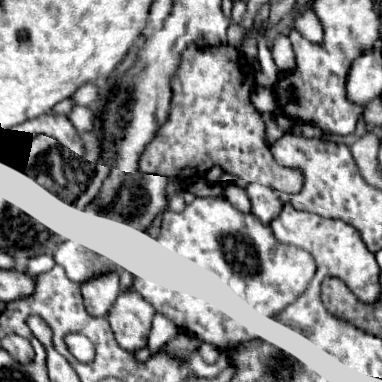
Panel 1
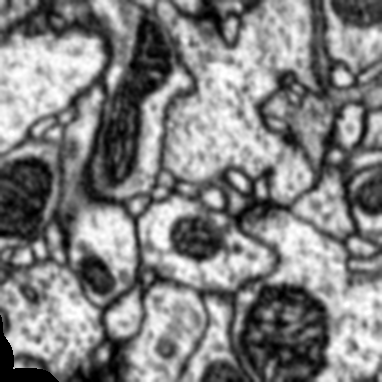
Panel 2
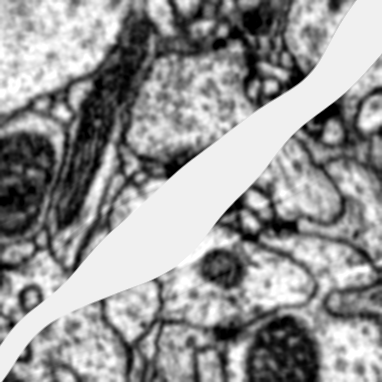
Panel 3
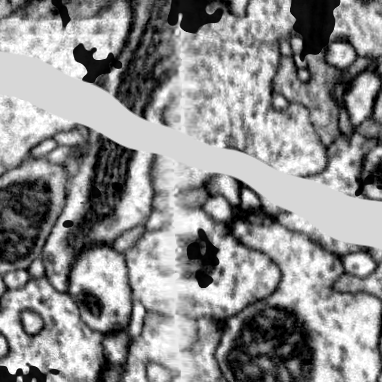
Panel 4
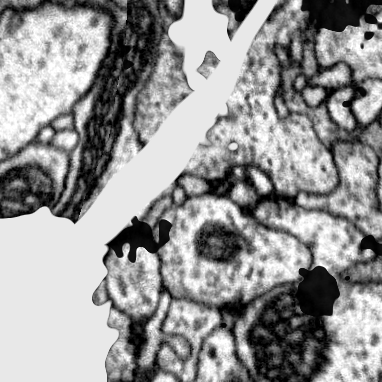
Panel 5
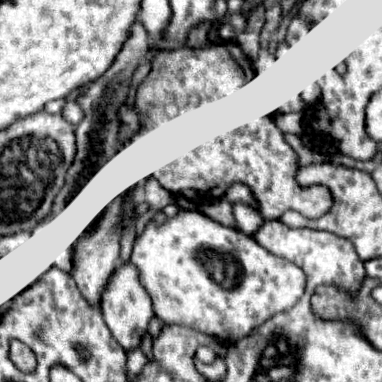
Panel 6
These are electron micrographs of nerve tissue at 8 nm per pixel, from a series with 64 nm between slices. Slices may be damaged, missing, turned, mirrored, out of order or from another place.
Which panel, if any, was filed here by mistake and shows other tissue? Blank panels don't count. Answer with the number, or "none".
none

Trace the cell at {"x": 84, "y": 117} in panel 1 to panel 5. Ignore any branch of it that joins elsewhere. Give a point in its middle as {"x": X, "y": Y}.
{"x": 69, "y": 141}

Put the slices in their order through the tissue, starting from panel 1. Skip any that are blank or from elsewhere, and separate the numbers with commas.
1, 6, 3, 5, 4, 2

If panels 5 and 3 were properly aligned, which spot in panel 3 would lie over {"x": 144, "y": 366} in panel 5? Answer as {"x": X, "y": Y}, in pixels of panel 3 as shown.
{"x": 135, "y": 379}

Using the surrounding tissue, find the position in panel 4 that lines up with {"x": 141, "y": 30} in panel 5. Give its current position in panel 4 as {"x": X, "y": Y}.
{"x": 164, "y": 34}

